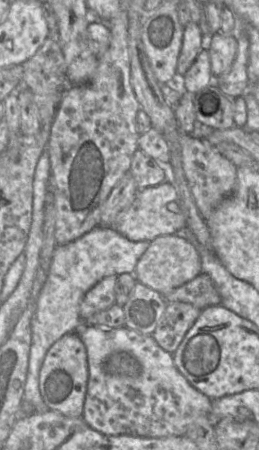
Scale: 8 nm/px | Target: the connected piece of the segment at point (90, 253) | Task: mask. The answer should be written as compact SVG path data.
M98 225L80 238L56 246L48 277L39 294L31 322L32 339L23 400L33 406L34 413L49 410L39 389L40 369L49 348L65 334L79 330L79 324L84 321L80 316L80 304L84 295L104 277L123 273L134 274L138 260L149 245L149 241L131 241L113 228Z

